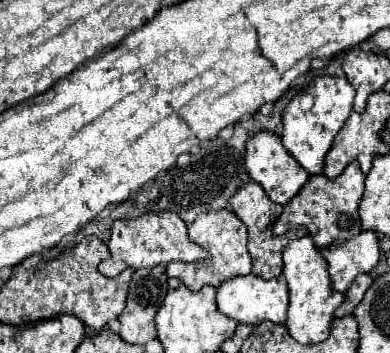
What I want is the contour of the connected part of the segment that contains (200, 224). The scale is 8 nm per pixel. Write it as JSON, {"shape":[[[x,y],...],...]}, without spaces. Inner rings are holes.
{"shape":[[[218,210],[218,212],[206,212],[200,214],[190,226],[188,226],[188,236],[192,242],[204,246],[207,251],[207,257],[202,262],[170,262],[166,266],[166,274],[170,278],[180,278],[190,290],[198,292],[202,286],[212,284],[220,286],[222,282],[234,278],[234,276],[244,276],[250,272],[250,256],[246,250],[248,242],[248,232],[242,220],[230,212],[230,210]]]}

